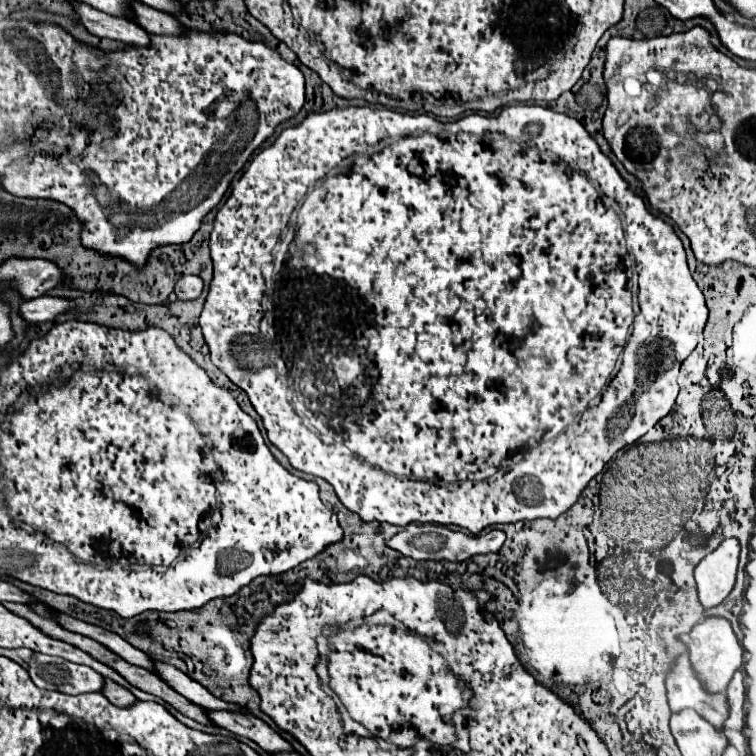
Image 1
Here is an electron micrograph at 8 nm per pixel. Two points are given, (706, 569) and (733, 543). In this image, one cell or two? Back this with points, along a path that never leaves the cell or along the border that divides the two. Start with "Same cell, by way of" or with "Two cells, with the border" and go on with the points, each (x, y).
Same cell, by way of (719, 557)

